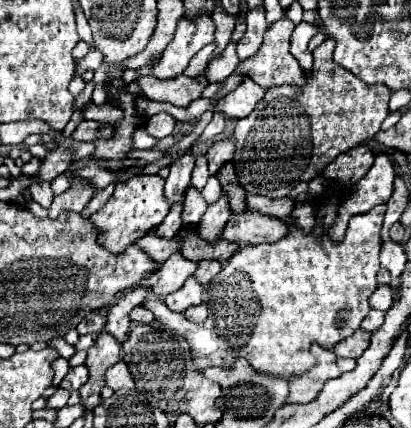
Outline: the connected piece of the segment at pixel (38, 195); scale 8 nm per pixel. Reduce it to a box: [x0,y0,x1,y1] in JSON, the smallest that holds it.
[30,183,52,207]

